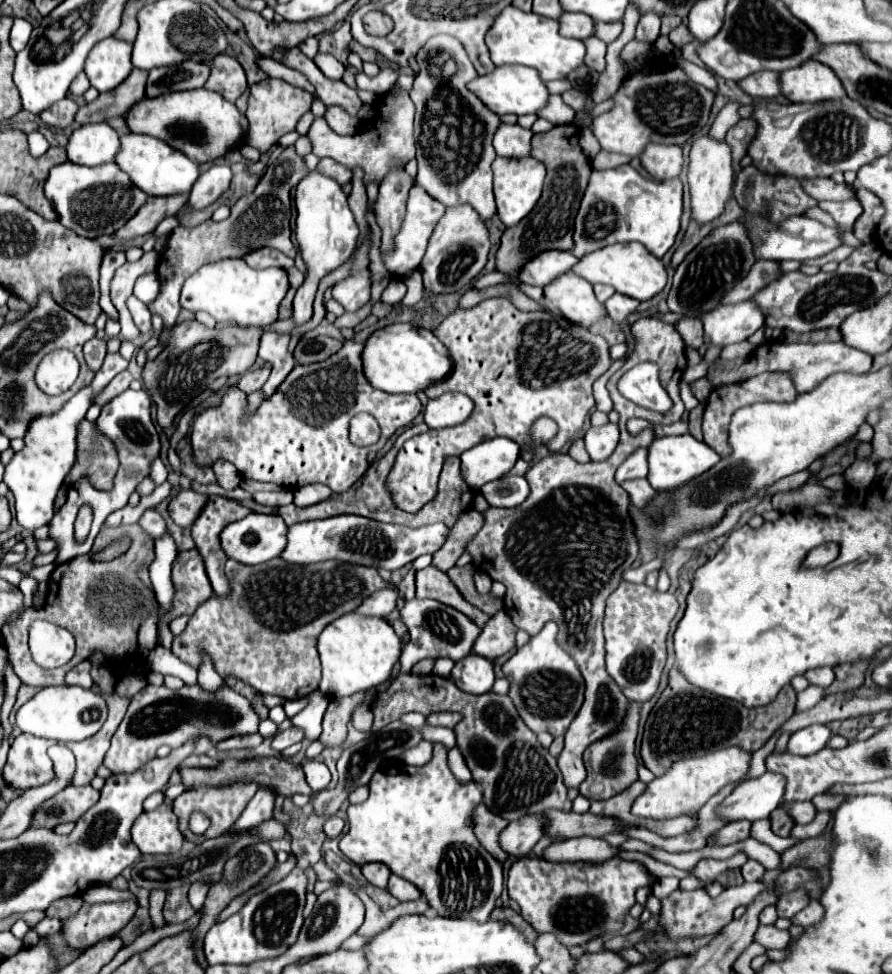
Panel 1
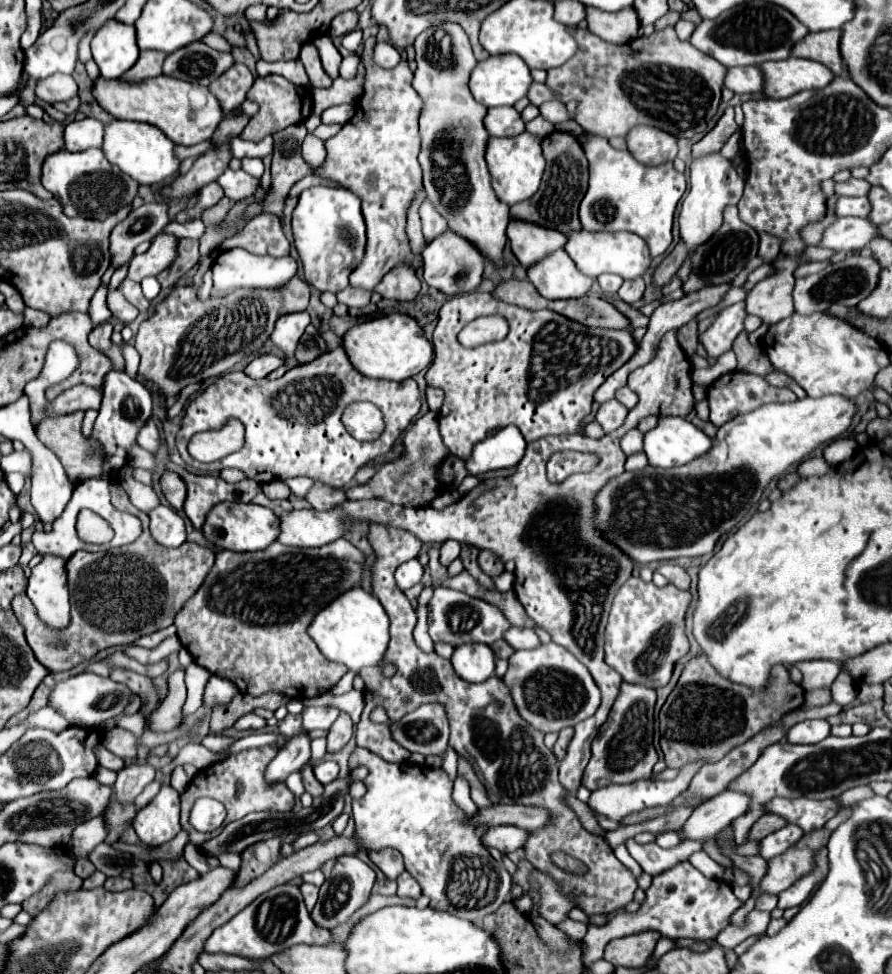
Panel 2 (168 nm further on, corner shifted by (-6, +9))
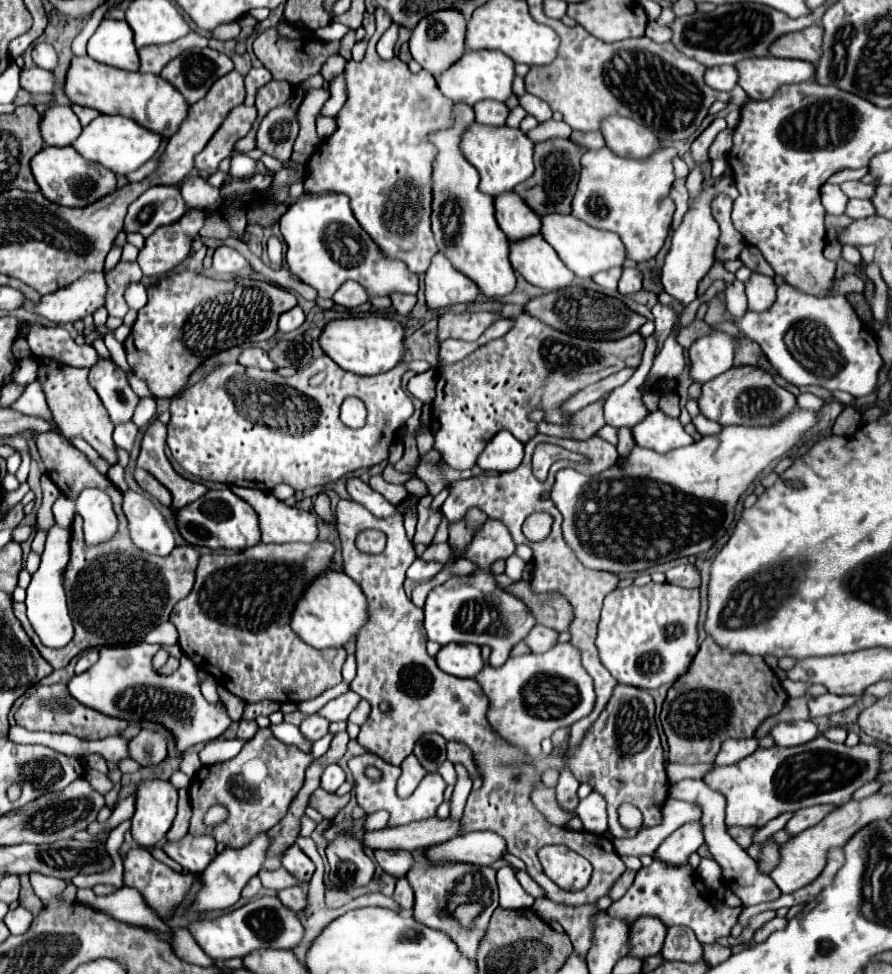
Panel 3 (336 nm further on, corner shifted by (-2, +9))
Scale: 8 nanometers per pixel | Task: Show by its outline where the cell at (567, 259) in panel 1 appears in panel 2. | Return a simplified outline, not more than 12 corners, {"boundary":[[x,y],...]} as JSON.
{"boundary":[[520,219],[506,233],[524,267],[562,249],[564,233]]}

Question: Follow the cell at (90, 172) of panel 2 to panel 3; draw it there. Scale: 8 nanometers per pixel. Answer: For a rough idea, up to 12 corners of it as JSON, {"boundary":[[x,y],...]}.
{"boundary":[[44,147],[30,167],[42,195],[86,207],[118,189],[74,147]]}

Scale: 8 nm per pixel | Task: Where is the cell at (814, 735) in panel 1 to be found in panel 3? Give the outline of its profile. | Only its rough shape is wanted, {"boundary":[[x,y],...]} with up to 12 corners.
{"boundary":[[806,721],[780,723],[772,737],[780,747],[794,747],[818,737]]}

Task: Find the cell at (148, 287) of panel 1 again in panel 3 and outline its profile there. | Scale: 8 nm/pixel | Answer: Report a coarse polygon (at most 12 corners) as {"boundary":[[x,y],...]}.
{"boundary":[[132,283],[126,291],[130,309],[146,305],[148,289],[144,283]]}

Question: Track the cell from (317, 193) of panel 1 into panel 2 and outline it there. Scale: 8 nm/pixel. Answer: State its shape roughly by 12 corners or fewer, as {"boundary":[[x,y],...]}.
{"boundary":[[302,191],[292,235],[308,285],[342,291],[366,249],[360,199]]}

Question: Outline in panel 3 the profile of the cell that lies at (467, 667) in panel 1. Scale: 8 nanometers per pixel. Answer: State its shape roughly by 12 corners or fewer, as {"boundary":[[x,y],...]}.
{"boundary":[[444,645],[436,663],[448,675],[484,669],[478,645]]}

